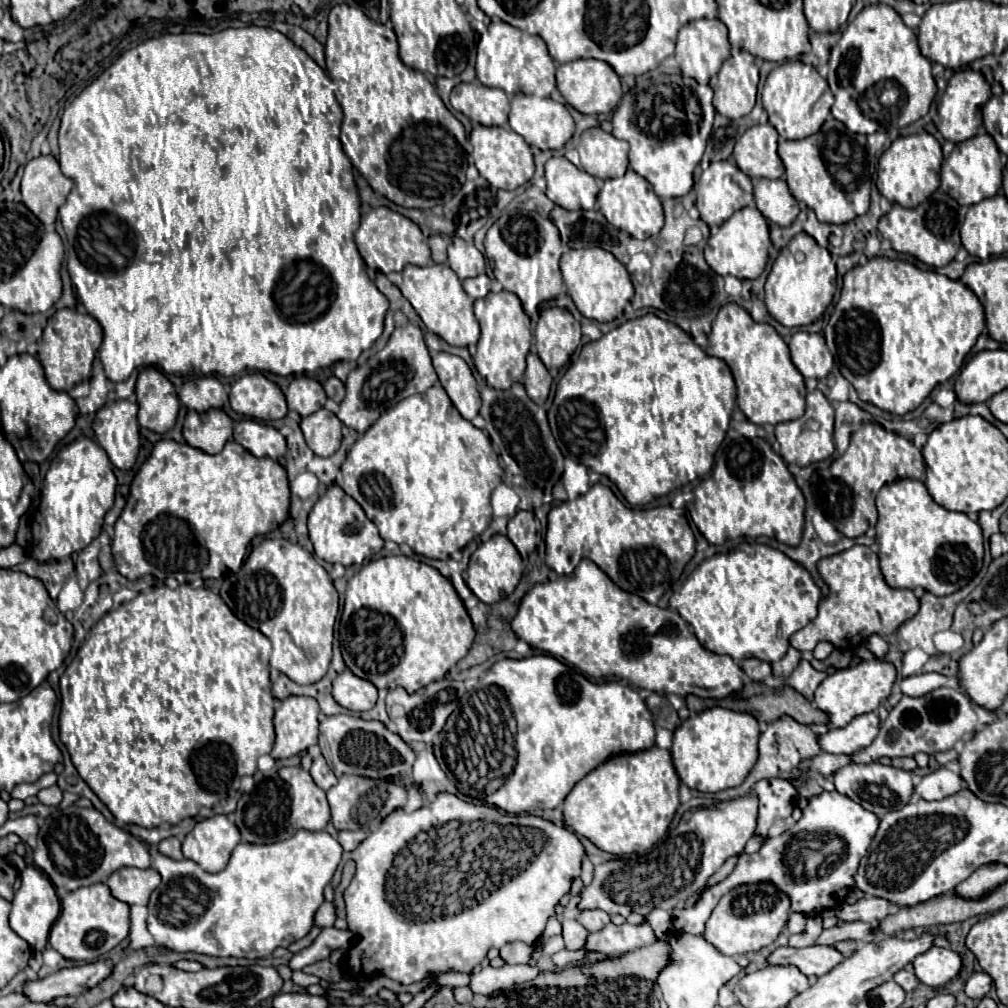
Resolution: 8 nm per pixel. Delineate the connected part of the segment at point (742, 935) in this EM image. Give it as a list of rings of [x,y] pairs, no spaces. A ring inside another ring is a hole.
[[[747,884],[743,888],[731,890],[723,896],[705,924],[703,938],[713,944],[721,954],[735,956],[747,952],[759,952],[761,948],[773,944],[781,930],[785,928],[789,916],[789,900],[771,884]]]

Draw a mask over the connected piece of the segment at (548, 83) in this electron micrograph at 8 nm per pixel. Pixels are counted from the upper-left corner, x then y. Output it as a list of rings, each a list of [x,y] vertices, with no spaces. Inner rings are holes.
[[[493,20],[477,44],[477,80],[483,86],[501,88],[507,94],[521,90],[523,94],[547,98],[555,90],[555,62],[539,36],[521,32],[501,20]]]

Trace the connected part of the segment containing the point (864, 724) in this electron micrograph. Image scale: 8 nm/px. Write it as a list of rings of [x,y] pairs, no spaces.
[[[869,712],[857,716],[843,728],[831,728],[823,736],[819,736],[821,750],[829,754],[853,754],[867,748],[879,732],[879,718]]]

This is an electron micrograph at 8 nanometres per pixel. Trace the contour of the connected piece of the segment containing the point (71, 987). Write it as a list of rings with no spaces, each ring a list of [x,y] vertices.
[[[105,958],[105,960],[97,960],[91,964],[83,964],[83,966],[63,968],[43,980],[25,984],[23,992],[33,1002],[49,1002],[53,998],[67,996],[67,994],[77,996],[95,988],[105,978],[109,978],[113,974],[113,966],[115,962],[111,958]]]

